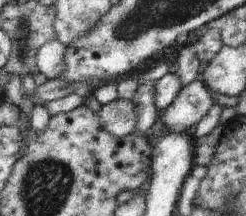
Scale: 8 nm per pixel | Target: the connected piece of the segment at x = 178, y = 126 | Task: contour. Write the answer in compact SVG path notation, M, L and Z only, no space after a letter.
M202 80L183 87L173 104L161 112L159 129L192 131L194 124L203 120L213 108L214 95Z

